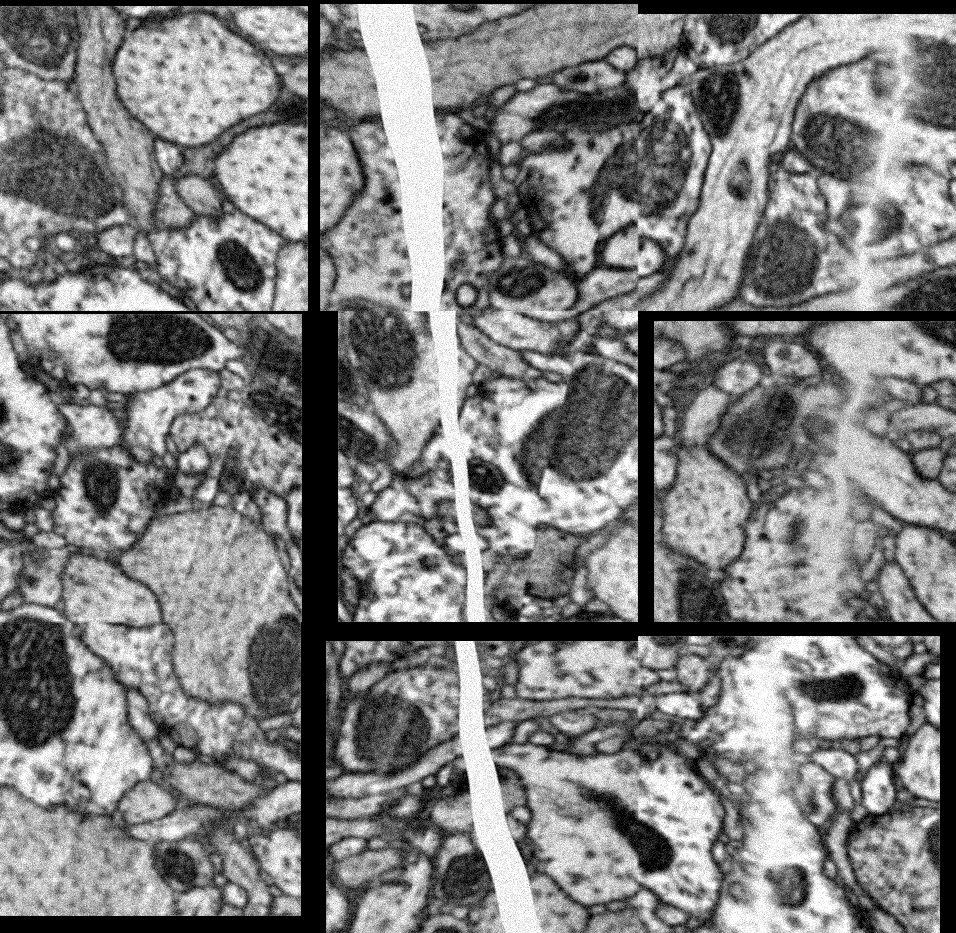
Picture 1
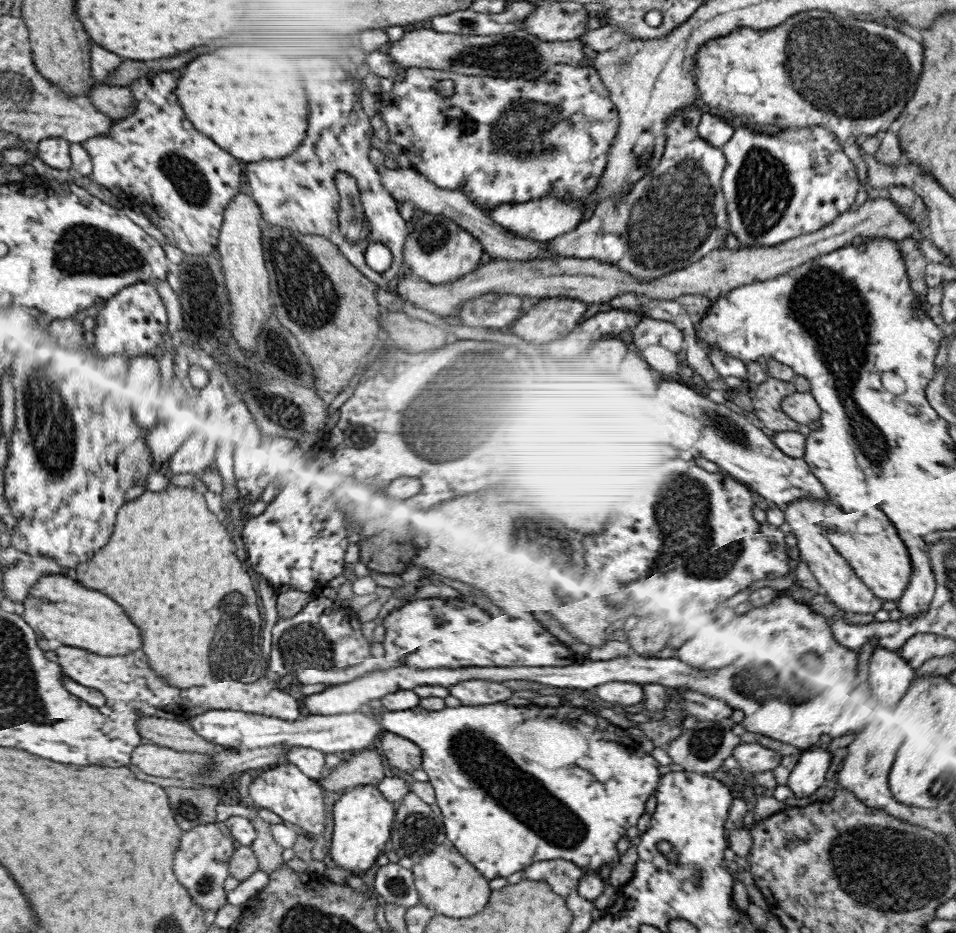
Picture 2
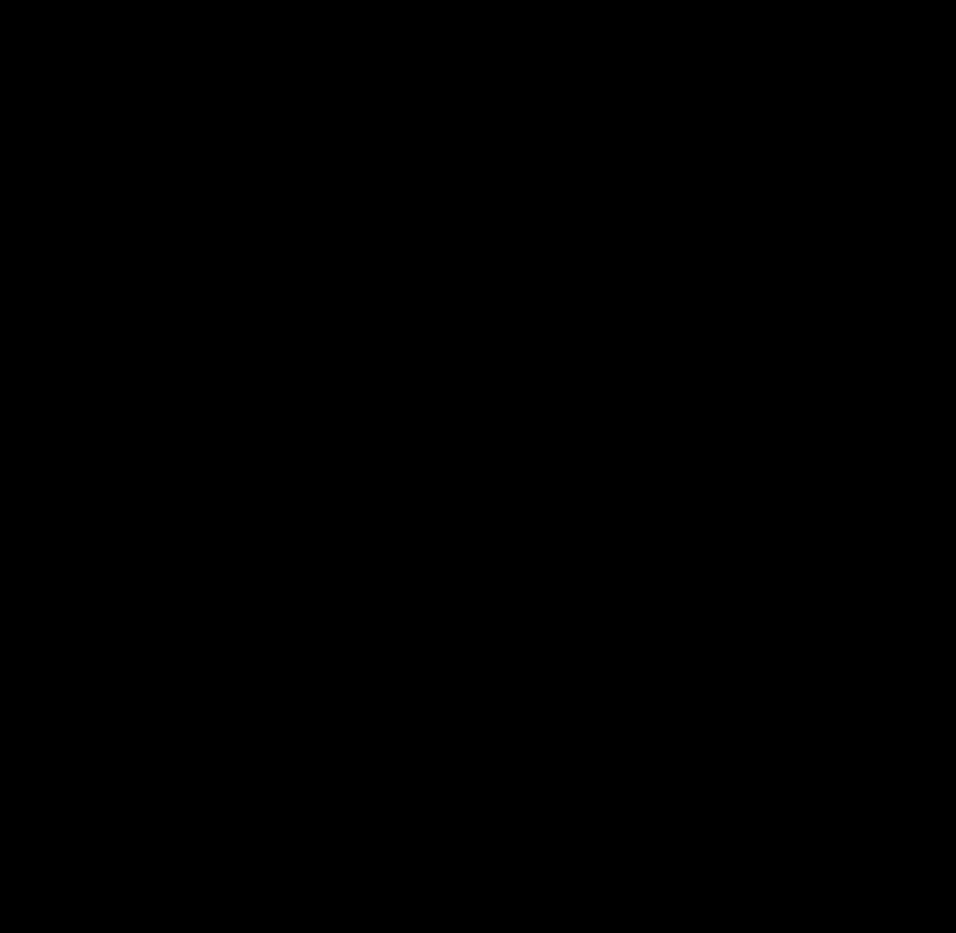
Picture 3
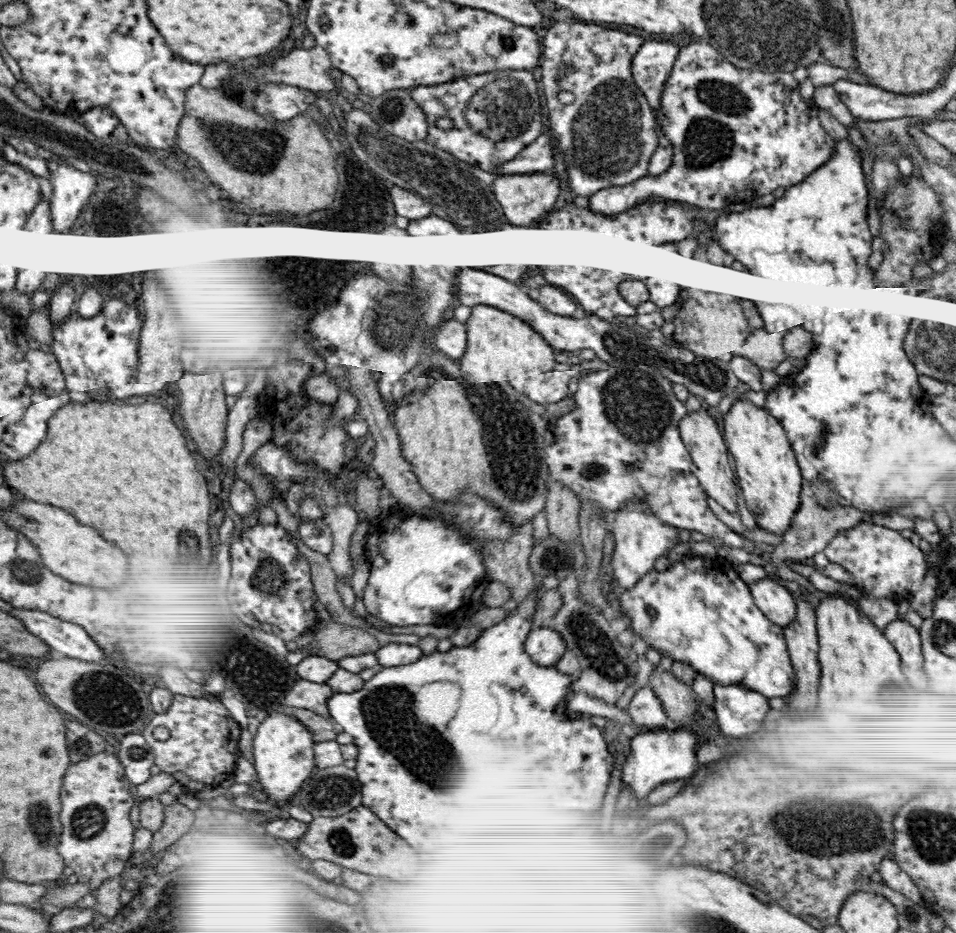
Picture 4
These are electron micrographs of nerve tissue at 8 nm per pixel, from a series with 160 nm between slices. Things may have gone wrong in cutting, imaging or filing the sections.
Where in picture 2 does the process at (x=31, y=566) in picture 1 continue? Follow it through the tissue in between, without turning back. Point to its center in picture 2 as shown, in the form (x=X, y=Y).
(x=19, y=580)

